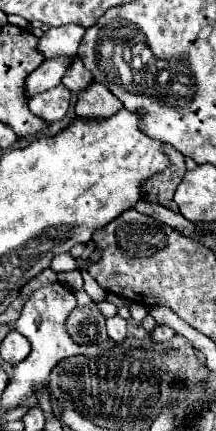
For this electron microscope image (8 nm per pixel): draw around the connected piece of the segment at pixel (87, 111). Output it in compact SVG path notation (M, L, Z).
M91 82L85 90L77 94L75 112L77 116L85 118L107 118L109 114L115 114L123 108L123 104L99 82Z

